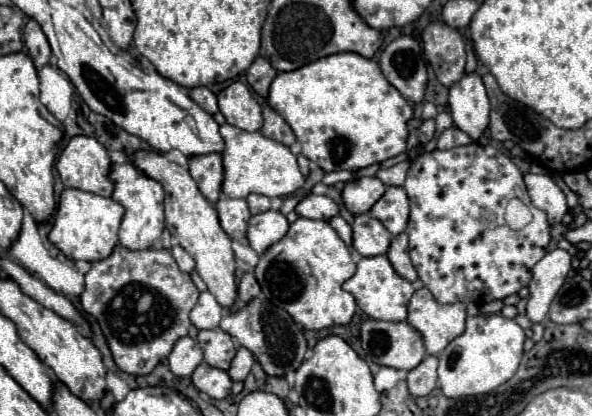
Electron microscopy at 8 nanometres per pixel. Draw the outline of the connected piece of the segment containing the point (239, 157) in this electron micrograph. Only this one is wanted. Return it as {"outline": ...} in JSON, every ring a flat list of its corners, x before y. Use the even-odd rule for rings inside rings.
{"outline":[[229,123,221,125,221,137,225,139,223,149,223,195,227,197,247,197,259,193,265,197,289,197,303,187,305,177,299,171,297,157,291,149,279,141,273,141,261,133,249,133]]}

